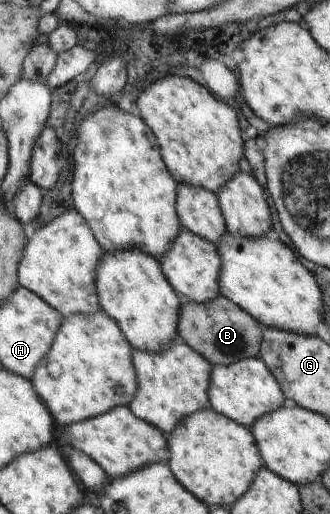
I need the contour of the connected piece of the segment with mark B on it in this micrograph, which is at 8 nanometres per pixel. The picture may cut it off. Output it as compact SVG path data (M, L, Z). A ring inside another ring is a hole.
M224 296L205 304L183 299L178 320L178 336L213 366L229 366L243 359L258 358L262 343L260 324Z

